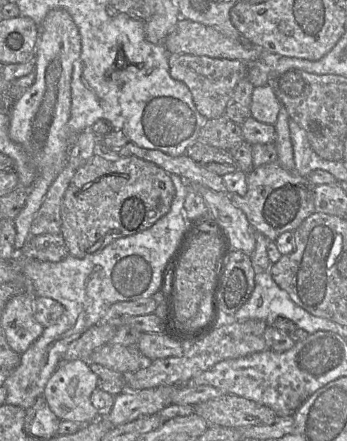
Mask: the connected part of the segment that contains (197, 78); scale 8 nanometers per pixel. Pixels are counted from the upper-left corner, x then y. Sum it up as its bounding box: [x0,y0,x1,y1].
[169,54,248,119]

